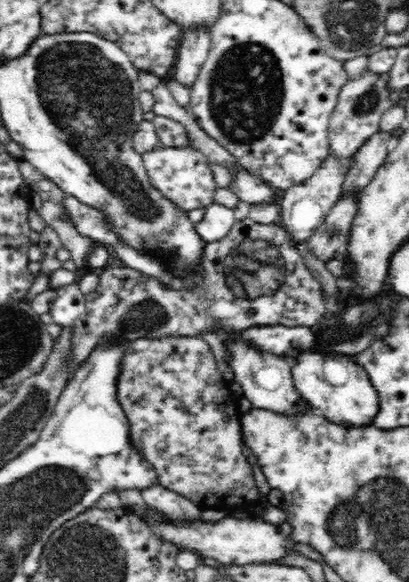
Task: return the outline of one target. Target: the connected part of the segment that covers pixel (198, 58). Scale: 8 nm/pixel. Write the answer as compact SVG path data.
M186 29L182 34L177 58L169 75L182 87L191 90L211 48L210 34Z

